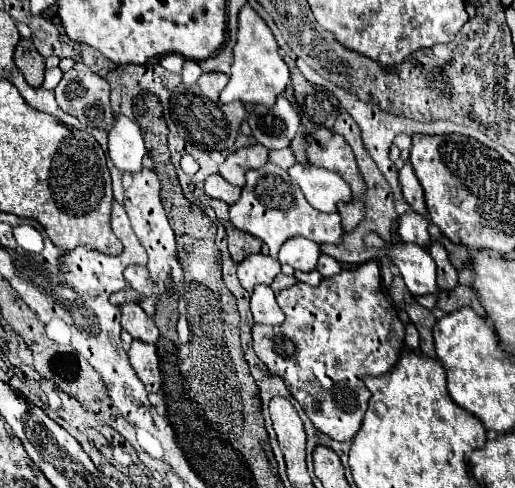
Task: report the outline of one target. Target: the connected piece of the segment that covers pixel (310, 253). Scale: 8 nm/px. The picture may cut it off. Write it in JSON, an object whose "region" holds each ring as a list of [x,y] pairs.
{"region":[[[291,237],[279,249],[279,261],[299,271],[313,271],[319,255],[321,255],[319,245],[309,241],[307,237]]]}

